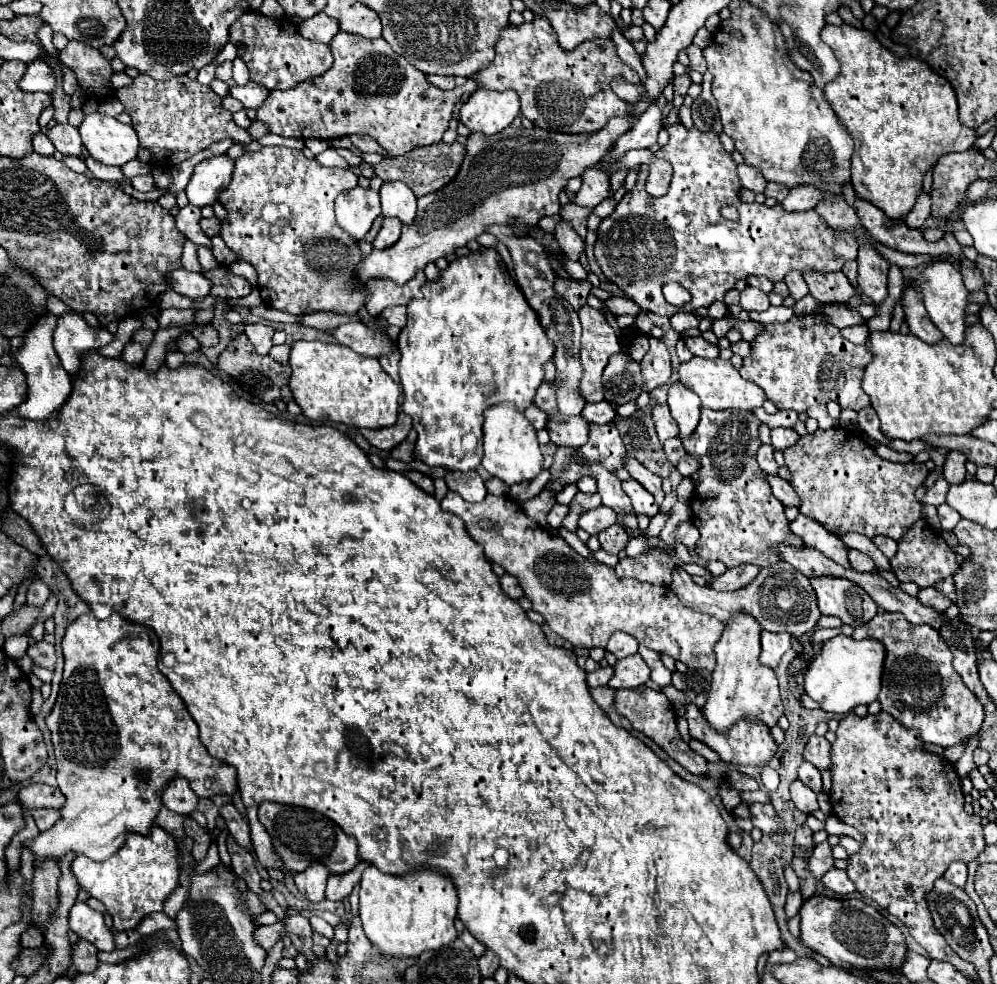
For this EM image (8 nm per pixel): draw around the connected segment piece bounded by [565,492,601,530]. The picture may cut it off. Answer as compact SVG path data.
M577 492L575 498L571 500L569 504L569 514L565 516L565 520L575 520L575 524L567 524L569 530L577 530L577 522L579 522L579 516L587 510L593 510L593 508L599 508L601 506L601 498L599 494L583 494L583 492Z

